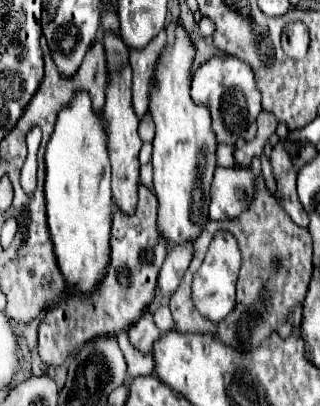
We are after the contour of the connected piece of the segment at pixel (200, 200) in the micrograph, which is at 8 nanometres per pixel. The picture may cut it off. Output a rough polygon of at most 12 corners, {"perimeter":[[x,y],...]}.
{"perimeter":[[176,20],[148,110],[158,226],[208,222],[216,136],[190,96],[194,42]]}

